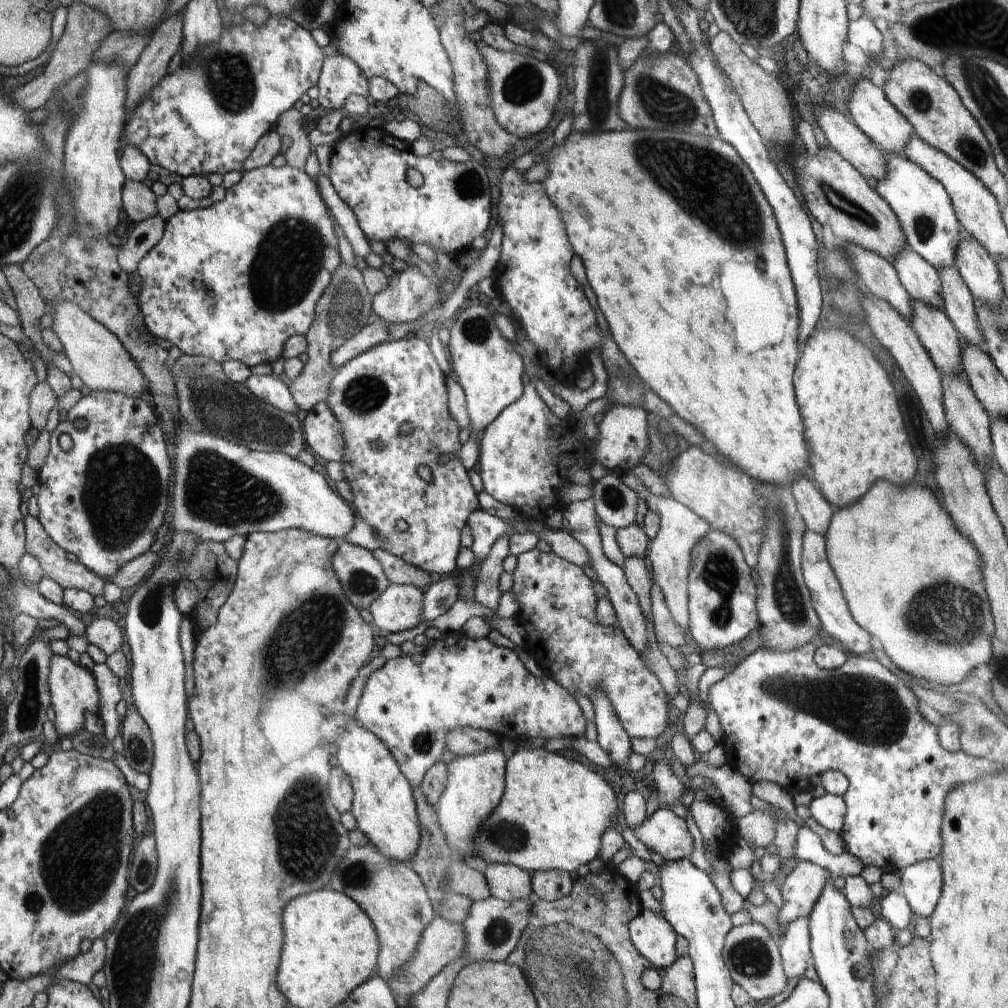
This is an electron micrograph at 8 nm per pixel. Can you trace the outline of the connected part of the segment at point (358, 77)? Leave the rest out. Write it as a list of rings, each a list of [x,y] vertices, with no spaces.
[[[328,53],[322,74],[318,78],[318,103],[327,112],[343,109],[348,96],[358,94],[369,99],[368,80],[362,74],[360,66],[342,56],[342,54]]]

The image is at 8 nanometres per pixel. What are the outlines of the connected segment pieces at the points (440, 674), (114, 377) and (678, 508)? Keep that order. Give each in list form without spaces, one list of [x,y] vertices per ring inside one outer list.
[[[445,632],[442,638],[428,642],[428,648],[419,662],[402,655],[390,658],[381,668],[373,671],[364,684],[354,718],[358,726],[368,728],[382,740],[414,788],[421,788],[425,774],[436,762],[442,762],[443,754],[448,751],[446,736],[456,728],[487,730],[501,739],[510,737],[516,742],[534,737],[549,741],[553,738],[585,736],[587,720],[569,690],[546,674],[538,677],[530,666],[526,666],[526,658],[522,658],[518,650],[497,646],[487,637],[474,640],[461,632]]]
[[[47,302],[47,306],[47,312],[50,312],[55,320],[51,328],[60,335],[65,352],[74,366],[74,372],[92,391],[114,390],[132,398],[142,397],[145,388],[149,387],[146,373],[126,343],[122,342],[109,326],[90,316],[77,302]]]
[[[632,471],[623,473],[620,476],[636,494],[638,498],[642,498],[648,510],[654,510],[658,514],[659,529],[656,533],[655,540],[650,542],[650,550],[648,550],[647,563],[650,568],[650,575],[654,582],[660,586],[664,600],[674,622],[682,628],[689,630],[689,610],[688,610],[688,572],[690,572],[690,557],[692,556],[692,548],[696,546],[698,540],[702,540],[704,536],[711,531],[710,524],[698,514],[694,514],[690,508],[686,508],[684,504],[676,501],[673,497],[654,496],[642,480],[638,478]]]

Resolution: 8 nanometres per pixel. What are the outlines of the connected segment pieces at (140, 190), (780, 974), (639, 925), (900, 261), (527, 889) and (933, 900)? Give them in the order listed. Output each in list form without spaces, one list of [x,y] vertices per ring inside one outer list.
[[[128,180],[125,184],[125,210],[136,223],[148,218],[158,217],[158,196],[151,188],[150,182]]]
[[[750,922],[733,926],[725,938],[724,961],[733,977],[733,983],[738,984],[751,1001],[766,1002],[784,992],[788,978],[784,974],[778,943],[770,936],[764,924]]]
[[[648,909],[629,924],[633,945],[656,968],[668,968],[677,960],[676,933],[662,913]]]
[[[904,244],[904,248],[898,252],[893,265],[898,273],[898,280],[906,287],[913,300],[943,308],[940,278],[931,264]]]
[[[486,864],[482,872],[492,897],[504,902],[524,900],[533,892],[532,874],[512,864]]]
[[[940,856],[908,866],[901,873],[901,878],[900,892],[910,904],[913,914],[929,919],[944,892],[944,871],[940,866]]]

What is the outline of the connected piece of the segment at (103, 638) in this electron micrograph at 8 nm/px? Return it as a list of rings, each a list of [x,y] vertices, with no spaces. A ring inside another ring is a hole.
[[[102,612],[87,630],[90,643],[102,648],[111,657],[124,646],[126,634],[118,626],[118,622],[111,616],[111,612]]]

